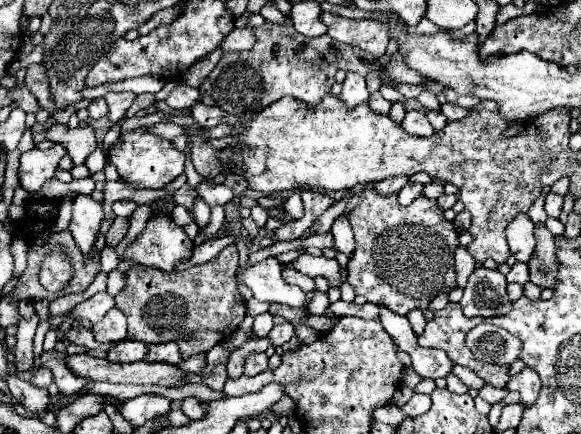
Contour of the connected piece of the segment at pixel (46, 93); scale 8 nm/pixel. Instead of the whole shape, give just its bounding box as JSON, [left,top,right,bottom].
[25,65,65,115]

